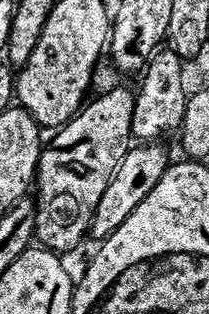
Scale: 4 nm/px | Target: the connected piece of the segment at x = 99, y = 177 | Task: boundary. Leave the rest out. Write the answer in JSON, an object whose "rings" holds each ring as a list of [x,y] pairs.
{"rings":[[[114,87],[103,95],[78,108],[78,114],[53,132],[54,140],[43,146],[42,156],[38,158],[36,191],[34,199],[34,239],[48,251],[63,253],[70,251],[82,238],[87,238],[90,219],[94,216],[96,205],[114,175],[114,170],[132,146],[132,109],[134,108],[134,91],[126,87]]]}

